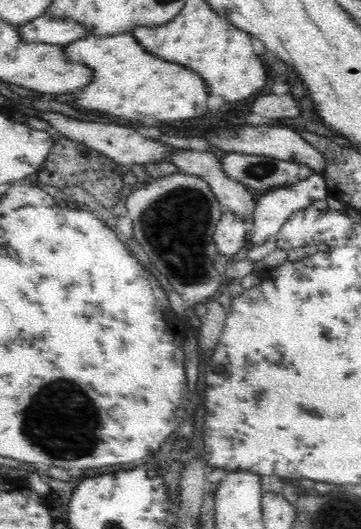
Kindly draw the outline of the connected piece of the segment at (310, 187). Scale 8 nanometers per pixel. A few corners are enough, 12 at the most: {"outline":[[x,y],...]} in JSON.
{"outline":[[323,174],[263,193],[245,245],[276,236],[295,211],[325,200]]}

